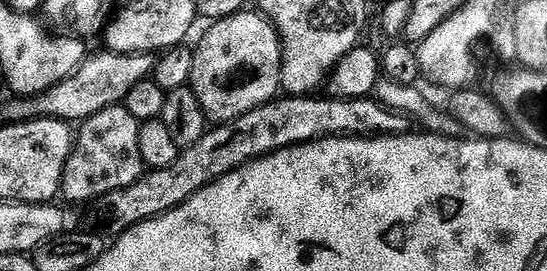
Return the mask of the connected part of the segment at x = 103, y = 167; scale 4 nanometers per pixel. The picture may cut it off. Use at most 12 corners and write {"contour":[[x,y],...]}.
{"contour":[[123,105],[84,120],[61,195],[89,203],[139,182],[141,123]]}

